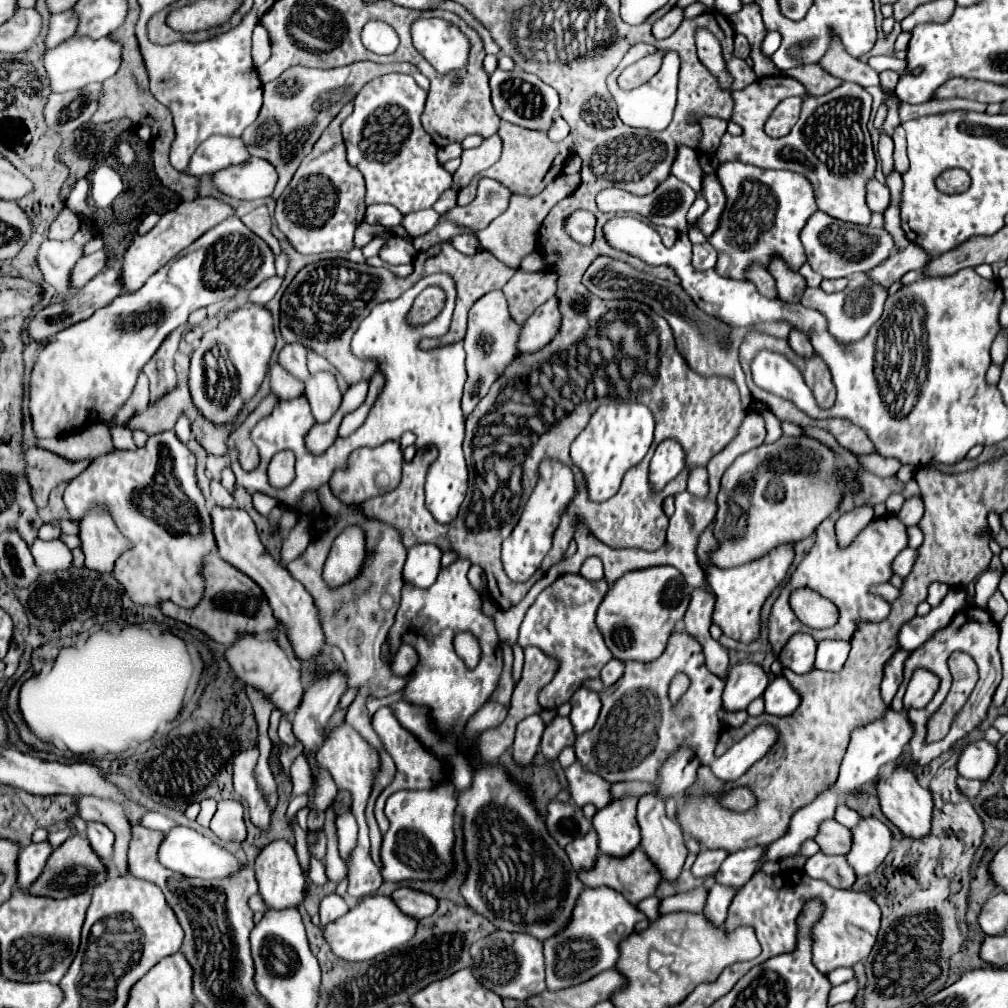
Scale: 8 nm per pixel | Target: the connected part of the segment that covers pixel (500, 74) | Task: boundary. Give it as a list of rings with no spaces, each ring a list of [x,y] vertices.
[[[496,69],[490,75],[490,87],[492,87],[494,109],[504,121],[514,121],[520,127],[548,133],[548,129],[554,123],[554,113],[560,107],[560,97],[556,89],[552,89],[550,85],[540,81],[536,75],[530,75],[522,69],[516,69],[516,71]]]

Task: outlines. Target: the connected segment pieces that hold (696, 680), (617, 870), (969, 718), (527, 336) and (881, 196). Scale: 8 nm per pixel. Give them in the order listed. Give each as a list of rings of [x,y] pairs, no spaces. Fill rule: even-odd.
[[[674,633],[656,661],[626,663],[620,681],[602,695],[602,711],[596,725],[576,737],[576,757],[584,769],[600,775],[608,783],[654,783],[662,761],[668,759],[678,745],[690,745],[698,751],[702,765],[714,767],[718,763],[714,747],[718,739],[718,707],[722,707],[722,689],[724,681],[708,671],[700,643],[686,633]],[[676,673],[686,673],[692,683],[680,701],[672,705],[668,699],[668,685]]]
[[[634,849],[628,857],[624,857],[624,861],[600,855],[592,871],[580,871],[580,879],[586,887],[612,887],[636,905],[654,895],[662,875],[642,849]]]
[[[968,605],[964,607],[960,613],[956,613],[956,617],[944,627],[940,629],[932,641],[924,643],[920,649],[916,649],[912,653],[912,657],[908,659],[908,665],[904,665],[904,681],[896,693],[896,697],[892,699],[890,707],[894,711],[900,711],[902,705],[902,697],[906,693],[906,687],[914,675],[916,669],[928,669],[932,671],[938,679],[940,679],[940,687],[934,695],[934,699],[924,707],[924,709],[912,709],[908,711],[908,719],[912,725],[916,725],[916,729],[924,729],[926,727],[926,721],[930,719],[930,715],[936,711],[936,705],[942,705],[948,691],[950,691],[950,685],[952,685],[952,675],[950,675],[950,669],[948,669],[948,657],[954,653],[954,651],[964,651],[968,655],[972,655],[972,659],[978,663],[978,669],[980,669],[980,679],[978,679],[978,685],[974,689],[974,693],[970,695],[968,703],[958,711],[958,715],[954,717],[954,721],[960,721],[960,725],[980,725],[984,719],[986,719],[986,713],[976,713],[978,711],[984,711],[990,707],[992,703],[992,695],[996,691],[996,687],[1000,685],[1000,679],[1002,679],[1002,663],[1000,663],[1000,651],[998,651],[998,643],[1000,643],[1000,629],[998,625],[994,623],[994,619],[990,617],[988,611],[984,609],[976,609],[976,605]]]
[[[552,297],[544,305],[540,305],[532,317],[522,325],[520,333],[520,353],[534,353],[548,345],[560,331],[560,309],[558,297]]]
[[[878,181],[868,183],[868,207],[872,213],[884,213],[890,205],[890,191],[886,185]]]

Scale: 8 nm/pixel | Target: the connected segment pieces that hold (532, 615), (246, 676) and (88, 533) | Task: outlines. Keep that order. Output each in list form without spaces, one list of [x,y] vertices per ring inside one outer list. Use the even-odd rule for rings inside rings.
[[[580,573],[562,575],[546,587],[528,609],[520,627],[518,643],[522,647],[536,645],[558,663],[556,675],[540,691],[540,707],[544,711],[556,711],[562,703],[568,703],[574,691],[580,689],[584,681],[600,677],[602,667],[612,659],[612,653],[604,643],[604,635],[596,625],[596,611],[608,589],[610,585],[606,579],[588,581]]]
[[[242,637],[236,645],[232,645],[226,651],[226,659],[232,665],[234,675],[246,687],[254,687],[256,691],[260,691],[272,703],[274,709],[280,709],[286,715],[296,713],[306,689],[302,687],[300,669],[294,667],[294,663],[288,659],[286,651],[274,639],[258,641],[256,637]]]
[[[96,505],[78,521],[78,525],[86,567],[100,573],[112,573],[114,561],[124,549],[128,549],[128,541],[120,537],[110,511],[104,509],[104,505]]]

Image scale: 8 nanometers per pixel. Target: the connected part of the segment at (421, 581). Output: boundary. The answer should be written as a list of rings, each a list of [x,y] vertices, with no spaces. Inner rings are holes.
[[[434,543],[414,545],[408,551],[408,561],[404,565],[402,577],[420,589],[426,589],[438,577],[440,559],[442,559],[442,551],[438,545],[434,545]]]

